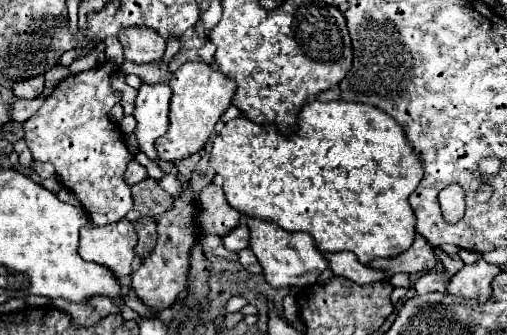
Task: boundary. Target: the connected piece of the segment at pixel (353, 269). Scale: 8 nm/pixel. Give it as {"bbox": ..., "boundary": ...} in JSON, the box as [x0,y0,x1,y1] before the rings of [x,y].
{"bbox":[324,251,384,283],"boundary":[[[340,251],[340,253],[326,253],[324,259],[328,261],[328,267],[332,269],[334,275],[346,277],[354,283],[374,283],[374,281],[384,281],[384,275],[380,275],[380,271],[370,269],[362,263],[358,263],[356,255],[350,251]]]}

